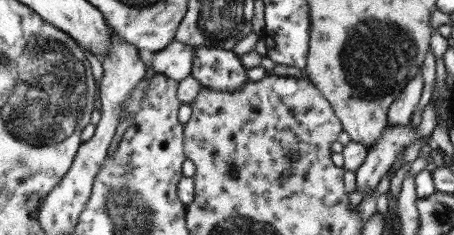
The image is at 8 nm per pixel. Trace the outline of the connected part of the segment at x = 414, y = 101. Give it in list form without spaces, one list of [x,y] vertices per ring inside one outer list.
[[[419,73],[402,89],[394,105],[390,107],[390,126],[410,126],[412,116],[418,109],[418,102],[422,100],[422,92],[424,92],[424,78],[422,73]]]

